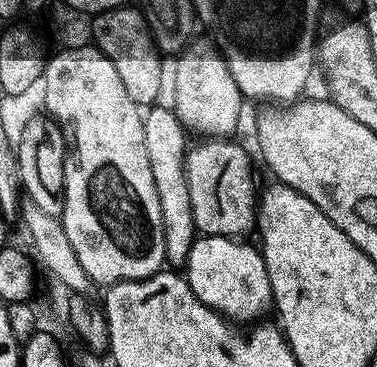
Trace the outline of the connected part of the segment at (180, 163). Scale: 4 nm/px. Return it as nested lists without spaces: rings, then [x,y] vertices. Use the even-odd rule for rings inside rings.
[[[155,104],[145,111],[144,148],[148,148],[148,164],[152,164],[152,180],[156,180],[156,196],[160,196],[160,216],[164,220],[164,248],[166,262],[171,267],[185,267],[186,257],[196,237],[192,220],[191,201],[188,200],[186,183],[187,131],[177,113],[169,105]]]

